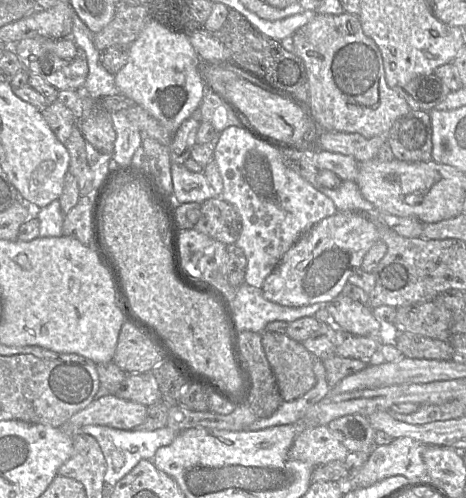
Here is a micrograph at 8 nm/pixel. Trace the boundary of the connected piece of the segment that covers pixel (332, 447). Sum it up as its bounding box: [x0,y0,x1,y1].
[288,425,348,467]

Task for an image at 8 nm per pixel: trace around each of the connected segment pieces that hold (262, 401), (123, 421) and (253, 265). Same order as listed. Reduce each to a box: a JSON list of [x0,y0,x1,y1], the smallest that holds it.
[[239,331,283,418],[61,395,147,435],[213,126,337,288]]

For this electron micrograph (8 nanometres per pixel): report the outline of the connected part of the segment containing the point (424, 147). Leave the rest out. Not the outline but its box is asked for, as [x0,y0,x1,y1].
[388,110,432,162]

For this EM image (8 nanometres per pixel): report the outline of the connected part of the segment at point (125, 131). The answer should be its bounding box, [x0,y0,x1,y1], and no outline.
[111,112,142,168]

